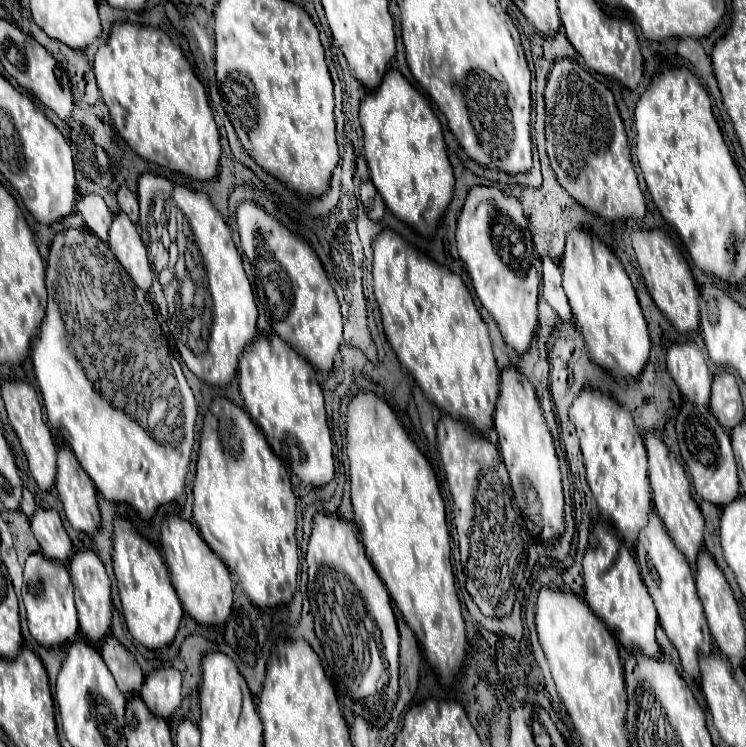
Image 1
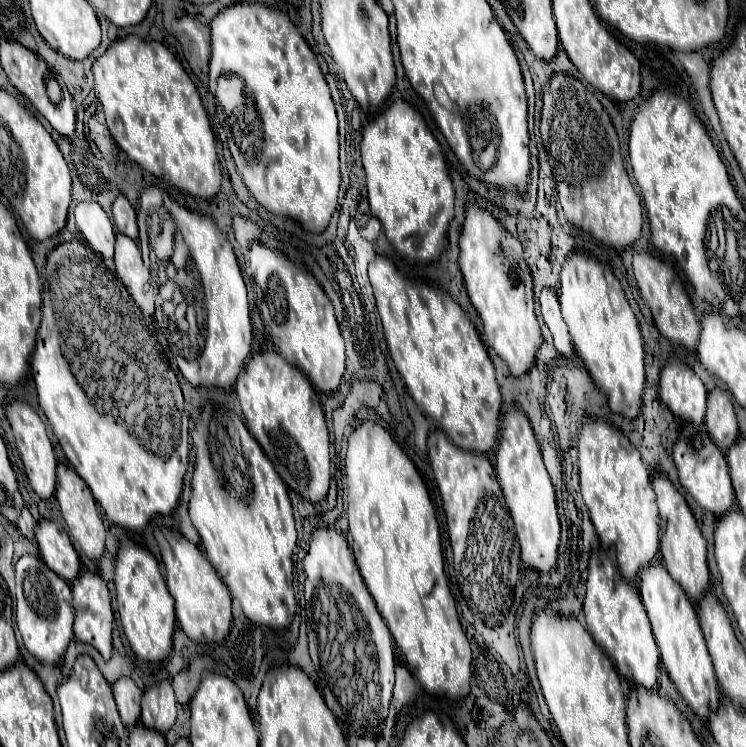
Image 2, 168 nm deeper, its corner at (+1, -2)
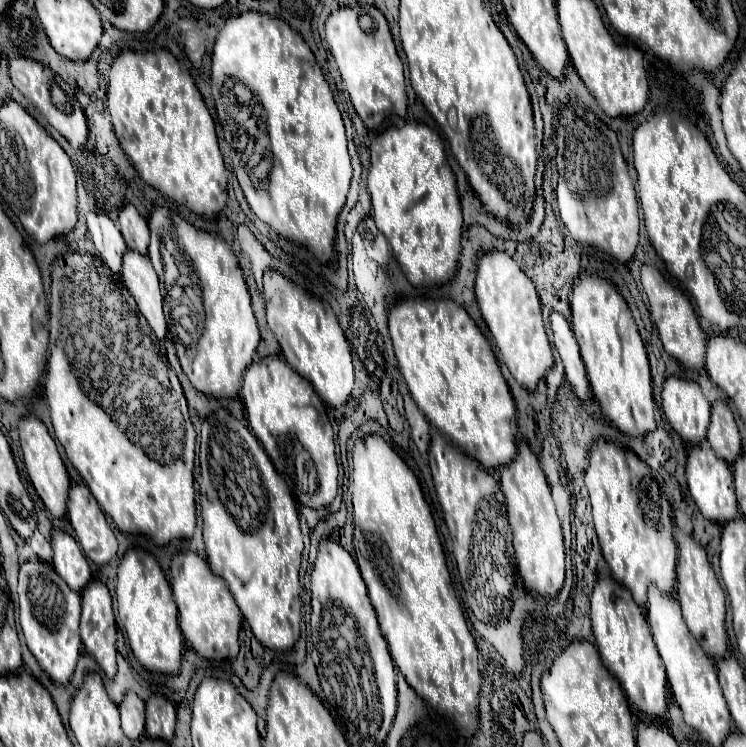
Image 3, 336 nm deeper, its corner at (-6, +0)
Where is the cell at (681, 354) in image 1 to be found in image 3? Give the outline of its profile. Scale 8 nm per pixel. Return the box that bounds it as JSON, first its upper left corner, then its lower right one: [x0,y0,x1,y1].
[662,376,710,442]

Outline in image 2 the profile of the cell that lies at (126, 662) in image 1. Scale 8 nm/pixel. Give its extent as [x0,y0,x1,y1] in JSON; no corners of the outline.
[113,678,143,728]

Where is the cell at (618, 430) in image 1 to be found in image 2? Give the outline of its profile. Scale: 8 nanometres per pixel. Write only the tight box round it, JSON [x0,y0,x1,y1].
[579,418,661,582]

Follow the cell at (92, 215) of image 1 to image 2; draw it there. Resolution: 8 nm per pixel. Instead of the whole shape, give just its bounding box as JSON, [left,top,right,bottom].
[75,202,115,260]

